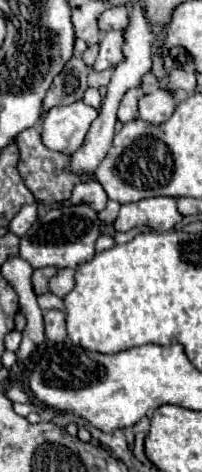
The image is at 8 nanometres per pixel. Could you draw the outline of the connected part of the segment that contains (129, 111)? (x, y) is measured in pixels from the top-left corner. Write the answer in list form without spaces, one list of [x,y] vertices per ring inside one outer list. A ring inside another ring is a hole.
[[[131,88],[129,92],[125,92],[125,96],[123,96],[121,104],[119,104],[119,112],[117,112],[117,118],[123,124],[135,118],[135,114],[137,114],[137,102],[139,102],[141,96],[143,96],[141,88]]]

